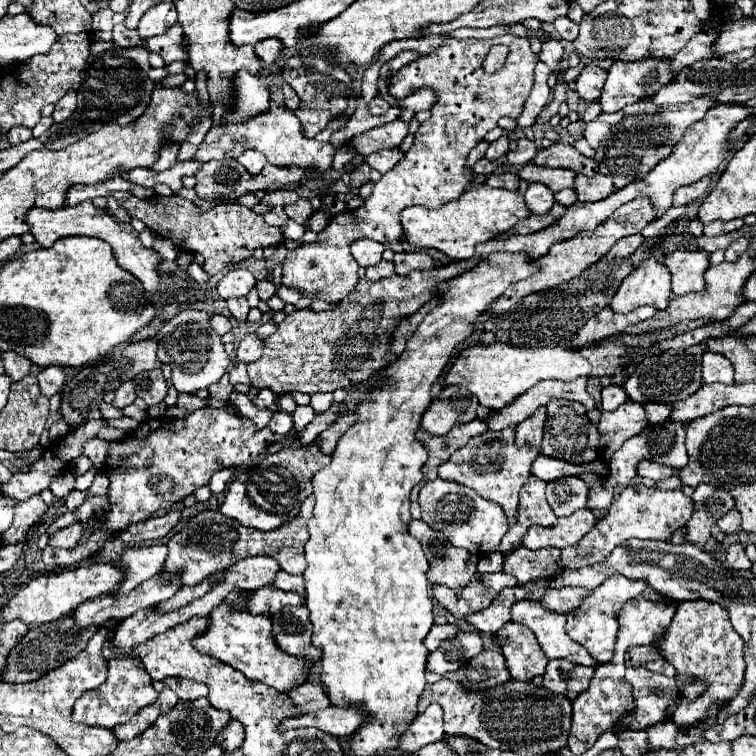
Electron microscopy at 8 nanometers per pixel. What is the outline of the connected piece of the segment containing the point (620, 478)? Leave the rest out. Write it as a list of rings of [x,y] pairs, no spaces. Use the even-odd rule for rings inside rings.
[[[668,420],[664,424],[648,426],[648,430],[644,430],[640,436],[630,438],[612,456],[612,464],[610,464],[610,476],[612,476],[612,480],[616,480],[620,486],[628,486],[632,482],[632,478],[636,476],[636,466],[638,466],[640,460],[652,460],[652,462],[658,462],[658,464],[668,464],[672,468],[684,468],[684,464],[688,460],[684,438],[686,438],[686,426],[684,424],[672,424]]]

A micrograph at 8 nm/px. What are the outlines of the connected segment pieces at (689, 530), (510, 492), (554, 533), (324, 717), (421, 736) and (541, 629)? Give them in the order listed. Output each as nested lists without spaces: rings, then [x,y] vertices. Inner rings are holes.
[[[698,484],[694,494],[694,514],[686,524],[686,542],[692,544],[700,544],[702,548],[710,550],[712,556],[716,556],[714,552],[720,550],[720,542],[712,540],[710,528],[716,524],[718,516],[724,516],[726,512],[730,512],[734,508],[734,498],[730,496],[730,492],[714,488],[710,484]]]
[[[504,428],[500,432],[484,432],[468,440],[468,444],[464,444],[460,450],[456,450],[454,456],[450,456],[448,462],[438,468],[438,476],[442,480],[454,480],[470,486],[486,500],[500,504],[508,516],[509,527],[512,527],[516,523],[514,516],[518,508],[518,492],[530,478],[530,464],[536,456],[538,452],[534,448],[516,448],[514,428]]]
[[[584,508],[568,518],[558,518],[556,528],[530,528],[528,536],[524,538],[524,546],[530,550],[540,550],[544,546],[576,546],[594,528],[594,524],[594,514],[588,508]]]
[[[328,706],[326,710],[318,710],[312,714],[302,714],[298,718],[286,720],[284,724],[280,724],[280,732],[300,728],[300,726],[314,726],[330,736],[348,738],[364,724],[366,718],[368,718],[368,712],[362,706],[356,706],[356,708]]]
[[[430,704],[420,716],[412,720],[408,730],[398,740],[398,750],[406,754],[414,754],[426,744],[432,744],[436,740],[444,738],[442,730],[442,712],[438,704]]]
[[[530,600],[516,602],[512,606],[512,622],[528,626],[536,634],[538,644],[542,646],[544,654],[550,660],[562,658],[570,660],[572,664],[582,664],[592,668],[598,666],[598,662],[588,654],[588,650],[570,640],[570,636],[564,632],[566,616],[544,612],[540,602],[530,602]]]

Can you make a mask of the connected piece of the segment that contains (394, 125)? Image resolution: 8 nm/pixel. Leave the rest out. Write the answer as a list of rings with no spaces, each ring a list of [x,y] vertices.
[[[394,120],[382,126],[376,126],[368,132],[362,132],[354,136],[348,144],[362,156],[368,156],[372,152],[380,152],[386,148],[398,148],[400,142],[408,134],[408,122],[404,120]]]

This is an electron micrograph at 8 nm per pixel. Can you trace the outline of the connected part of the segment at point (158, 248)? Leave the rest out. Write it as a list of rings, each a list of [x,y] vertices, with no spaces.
[[[156,236],[156,240],[154,240],[154,252],[158,252],[160,254],[160,258],[164,258],[164,260],[174,260],[176,256],[178,256],[178,248],[176,248],[176,244],[172,244],[168,238],[160,238],[160,236]]]

